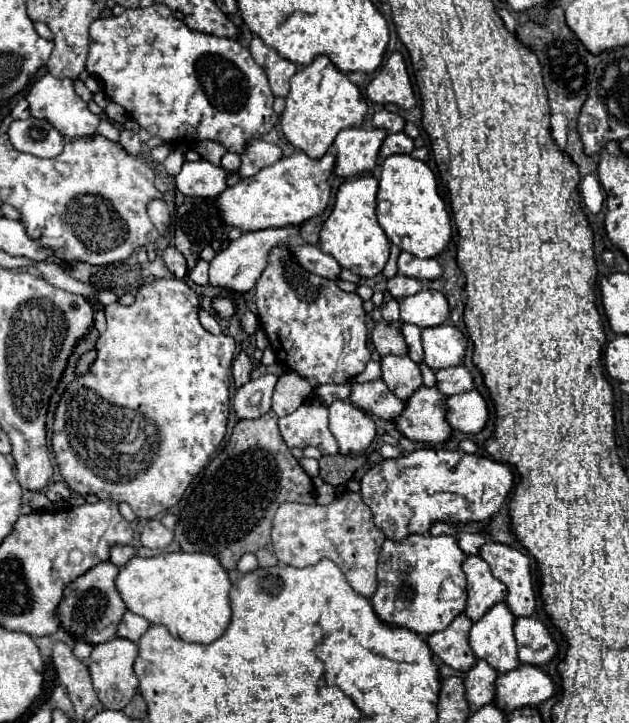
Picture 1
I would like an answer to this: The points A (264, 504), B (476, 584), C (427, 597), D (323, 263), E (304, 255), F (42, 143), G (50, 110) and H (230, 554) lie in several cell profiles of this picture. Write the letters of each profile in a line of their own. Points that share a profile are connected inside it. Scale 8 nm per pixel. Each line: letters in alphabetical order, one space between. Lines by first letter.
A H
B
C
D E
F
G

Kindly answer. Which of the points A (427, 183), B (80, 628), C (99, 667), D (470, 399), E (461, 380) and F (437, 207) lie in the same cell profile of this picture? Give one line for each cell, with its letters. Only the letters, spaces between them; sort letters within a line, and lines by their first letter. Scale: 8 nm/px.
A F
B
C
D
E

